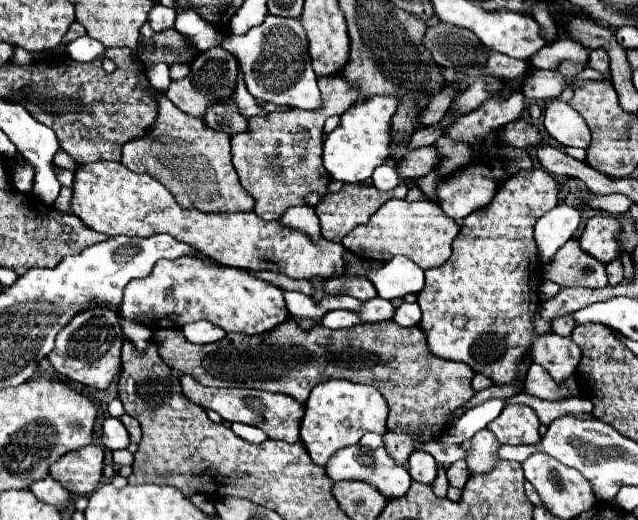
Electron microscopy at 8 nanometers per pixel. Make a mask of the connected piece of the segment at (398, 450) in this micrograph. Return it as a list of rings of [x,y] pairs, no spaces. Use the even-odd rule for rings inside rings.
[[[385,433],[383,439],[385,439],[383,443],[385,443],[385,449],[387,449],[389,457],[391,457],[397,465],[405,465],[407,459],[411,457],[411,453],[417,449],[417,445],[433,441],[433,439],[423,441],[421,437],[417,439],[417,437],[413,437],[413,435],[405,435],[405,433],[401,433],[401,435],[399,435],[399,433]]]

